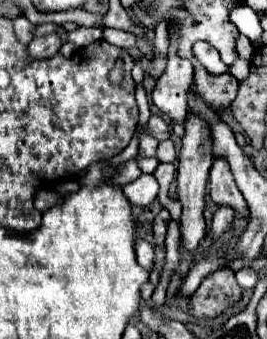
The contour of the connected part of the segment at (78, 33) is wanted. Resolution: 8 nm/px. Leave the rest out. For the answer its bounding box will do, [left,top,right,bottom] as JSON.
[70,28,102,48]

